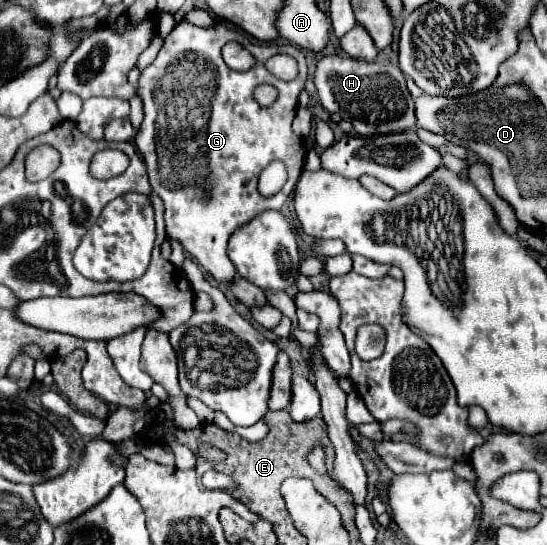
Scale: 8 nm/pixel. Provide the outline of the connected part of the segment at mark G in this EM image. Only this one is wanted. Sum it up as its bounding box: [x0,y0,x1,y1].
[135,20,307,282]

